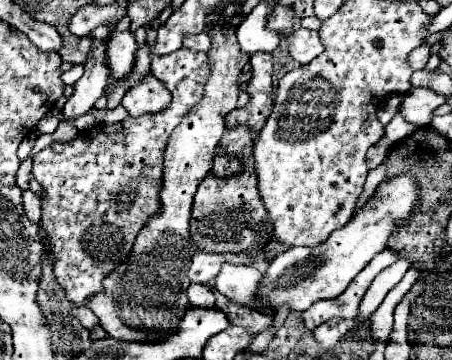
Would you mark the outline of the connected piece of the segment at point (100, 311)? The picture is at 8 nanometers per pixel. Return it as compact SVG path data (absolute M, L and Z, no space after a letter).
M219 23L219 27L213 27L209 31L211 49L207 55L211 61L211 75L205 85L205 99L201 99L191 109L191 113L169 137L163 161L165 167L159 191L159 211L151 215L151 219L139 231L127 261L103 281L103 291L99 291L99 295L93 295L87 303L87 307L95 311L95 315L101 319L101 327L113 339L139 343L161 341L175 331L175 327L191 309L187 299L187 287L191 283L187 277L187 269L191 255L197 251L195 243L191 243L189 237L191 203L197 185L213 167L213 157L225 131L225 117L237 107L237 79L241 75L241 69L249 63L249 57L241 53L235 39L235 27L225 25L227 23Z

